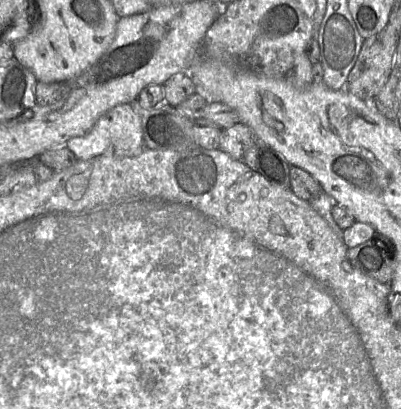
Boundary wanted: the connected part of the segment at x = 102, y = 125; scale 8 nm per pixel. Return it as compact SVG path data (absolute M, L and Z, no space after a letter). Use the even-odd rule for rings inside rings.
M131 103L117 105L102 115L87 134L69 139L65 147L74 154L77 161L89 160L104 153L126 157L139 155L145 149L140 117Z

